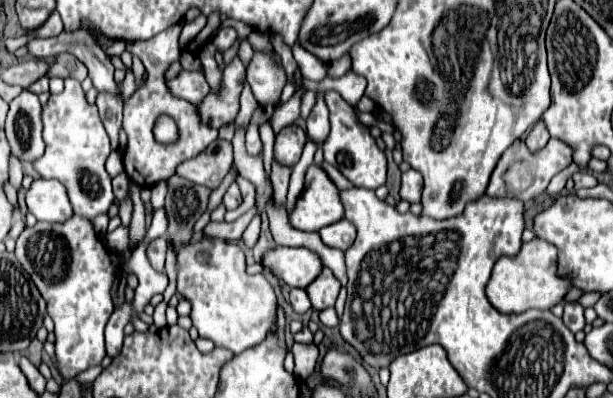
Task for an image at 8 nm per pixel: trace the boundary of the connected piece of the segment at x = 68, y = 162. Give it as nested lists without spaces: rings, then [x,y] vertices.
[[[66,78],[64,84],[64,92],[50,94],[48,102],[42,106],[42,136],[46,142],[46,152],[34,160],[32,166],[42,178],[56,178],[66,186],[70,204],[76,214],[94,218],[102,212],[108,212],[110,204],[114,202],[110,176],[104,168],[104,162],[112,152],[110,138],[102,126],[98,108],[86,102],[80,82]]]

